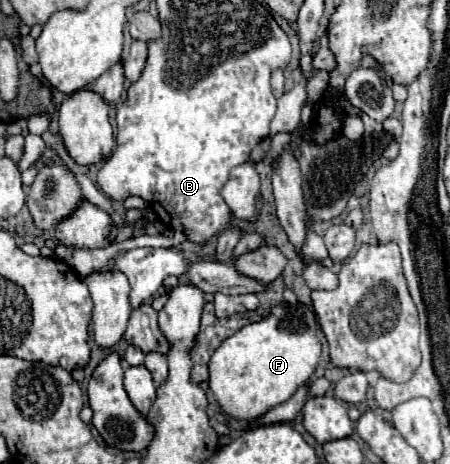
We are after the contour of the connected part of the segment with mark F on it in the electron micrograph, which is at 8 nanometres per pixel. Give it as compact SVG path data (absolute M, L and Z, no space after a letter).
M300 300L296 304L276 304L270 308L270 312L256 324L248 324L240 328L234 336L222 342L222 346L212 354L210 358L210 390L216 396L222 410L238 420L254 420L272 410L278 404L284 404L294 396L294 392L304 386L310 376L316 372L320 358L322 358L322 342L318 338L318 318L316 314L302 304Z

